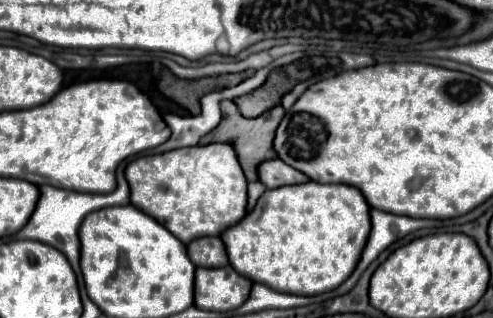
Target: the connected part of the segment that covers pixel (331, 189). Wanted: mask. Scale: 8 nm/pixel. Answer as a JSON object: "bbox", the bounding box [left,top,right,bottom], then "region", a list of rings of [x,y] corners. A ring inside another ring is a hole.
{"bbox":[221,181,369,295],"region":[[[307,181],[303,185],[267,189],[259,197],[255,209],[239,223],[227,227],[221,233],[221,239],[225,243],[229,263],[235,267],[235,271],[239,271],[239,275],[247,275],[247,279],[253,283],[263,283],[275,287],[277,291],[291,291],[295,295],[319,295],[339,287],[353,273],[367,243],[369,231],[369,205],[357,187]]]}

